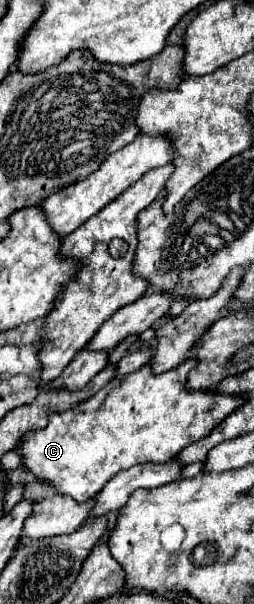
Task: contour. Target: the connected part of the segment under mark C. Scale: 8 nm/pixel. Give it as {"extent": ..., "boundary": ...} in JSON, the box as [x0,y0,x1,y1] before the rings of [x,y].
{"extent":[18,359,238,503],"boundary":[[[188,359],[162,375],[152,375],[150,367],[144,365],[126,377],[114,378],[82,405],[76,405],[66,413],[52,413],[46,429],[30,433],[18,445],[22,467],[36,479],[52,485],[58,493],[82,503],[94,499],[102,487],[122,469],[140,463],[166,463],[174,459],[186,445],[210,435],[210,429],[214,429],[218,421],[224,421],[230,409],[238,407],[238,397],[210,397],[208,391],[188,391],[186,375],[194,363],[194,359]]]}

